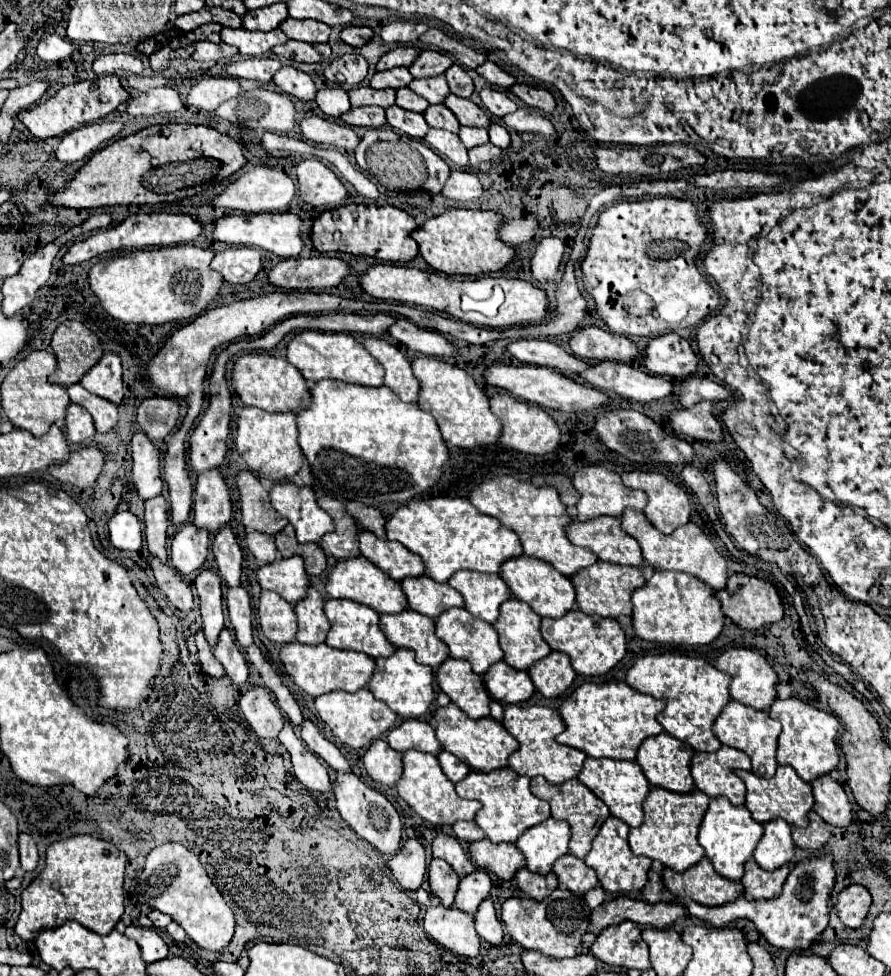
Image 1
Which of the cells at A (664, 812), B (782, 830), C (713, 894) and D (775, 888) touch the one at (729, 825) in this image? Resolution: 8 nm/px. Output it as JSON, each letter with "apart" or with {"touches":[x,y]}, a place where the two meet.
{"A":{"touches":[699,826]},"B":{"touches":[758,841]},"C":{"touches":[717,872]},"D":{"touches":[744,868]}}

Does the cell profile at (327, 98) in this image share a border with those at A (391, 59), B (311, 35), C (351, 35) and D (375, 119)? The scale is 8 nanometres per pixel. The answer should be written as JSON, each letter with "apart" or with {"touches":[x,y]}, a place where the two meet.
{"A":"apart","B":"apart","C":"apart","D":{"touches":[344,111]}}

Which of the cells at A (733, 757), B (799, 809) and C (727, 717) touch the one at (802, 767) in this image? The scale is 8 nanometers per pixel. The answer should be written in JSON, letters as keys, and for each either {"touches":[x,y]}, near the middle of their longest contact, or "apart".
{"A":"apart","B":{"touches":[795,772]},"C":{"touches":[779,734]}}

